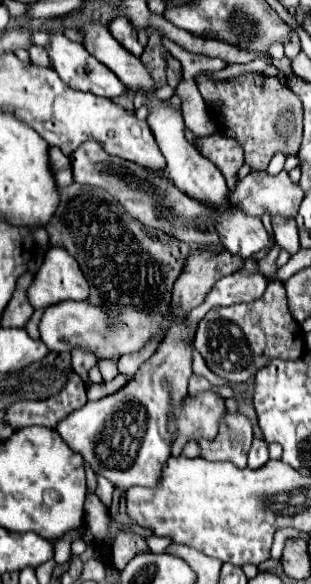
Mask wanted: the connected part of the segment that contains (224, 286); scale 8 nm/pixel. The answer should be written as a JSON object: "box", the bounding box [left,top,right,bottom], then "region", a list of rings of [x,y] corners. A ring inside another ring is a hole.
{"box":[187,274,267,328],"region":[[[231,274],[227,278],[221,278],[215,282],[203,304],[193,308],[187,314],[187,324],[195,328],[201,318],[215,306],[231,306],[239,302],[251,302],[259,298],[267,288],[265,276],[245,276],[245,274]]]}

